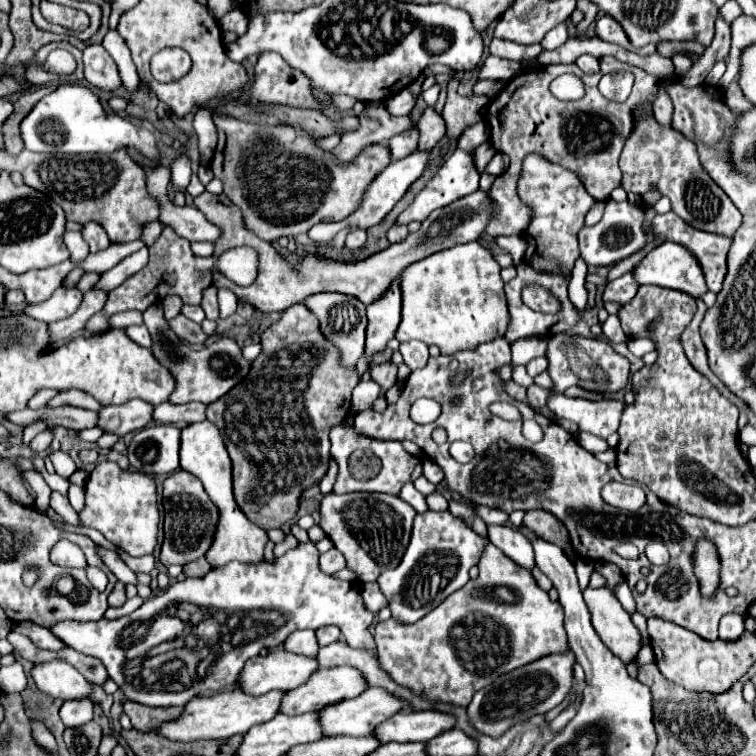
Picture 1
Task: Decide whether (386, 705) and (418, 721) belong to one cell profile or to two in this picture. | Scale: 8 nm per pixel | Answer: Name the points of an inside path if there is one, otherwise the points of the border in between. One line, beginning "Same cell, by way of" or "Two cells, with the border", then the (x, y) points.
Two cells, with the border (372, 735), (373, 730), (379, 724), (381, 724), (381, 722), (388, 720), (391, 716), (398, 714), (400, 711), (407, 710)

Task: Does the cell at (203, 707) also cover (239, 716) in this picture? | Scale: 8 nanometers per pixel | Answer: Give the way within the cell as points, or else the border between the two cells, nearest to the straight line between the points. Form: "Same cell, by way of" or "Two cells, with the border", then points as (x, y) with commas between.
Same cell, by way of (221, 712)

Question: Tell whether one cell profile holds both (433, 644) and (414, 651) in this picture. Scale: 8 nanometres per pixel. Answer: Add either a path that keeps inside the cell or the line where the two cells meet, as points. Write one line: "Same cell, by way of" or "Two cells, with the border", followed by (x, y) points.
Same cell, by way of (429, 635)

